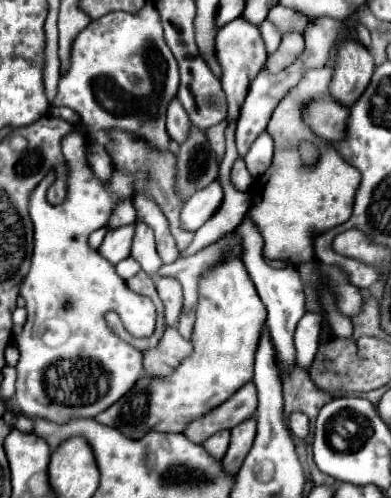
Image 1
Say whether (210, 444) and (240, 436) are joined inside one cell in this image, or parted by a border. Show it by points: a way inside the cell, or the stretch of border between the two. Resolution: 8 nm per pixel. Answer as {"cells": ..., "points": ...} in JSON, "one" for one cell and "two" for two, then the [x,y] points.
{"cells":"two","points":[[222,460],[225,456],[225,453],[227,453],[227,449],[230,443],[230,430]]}

